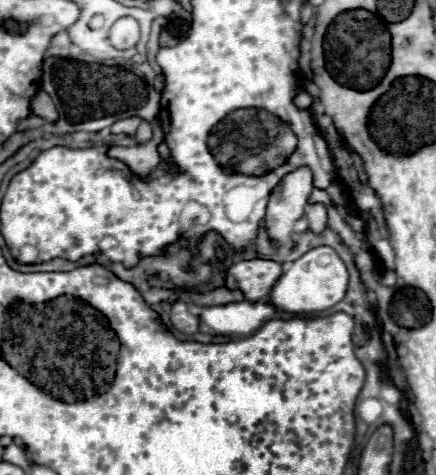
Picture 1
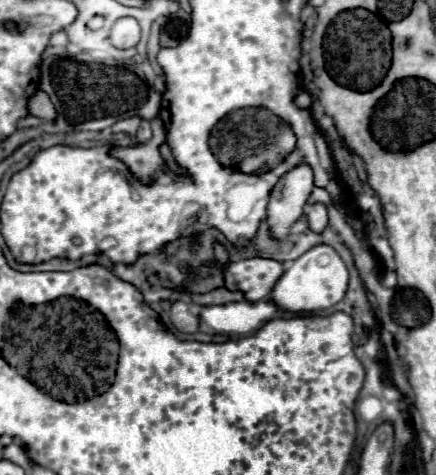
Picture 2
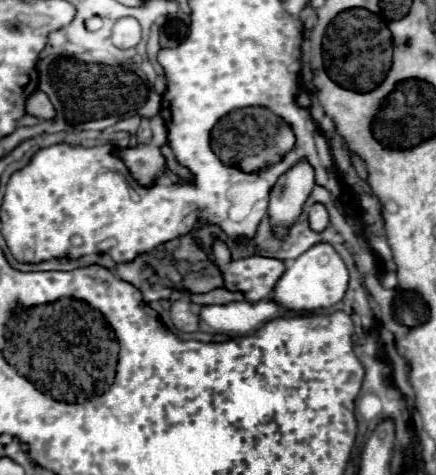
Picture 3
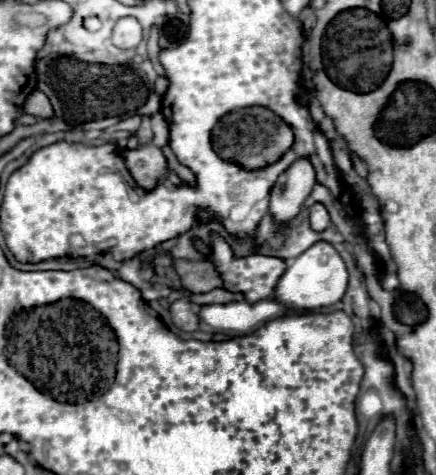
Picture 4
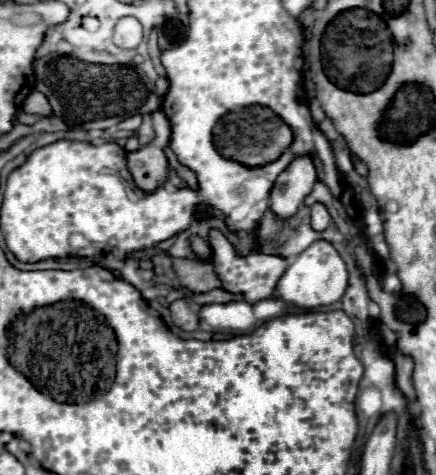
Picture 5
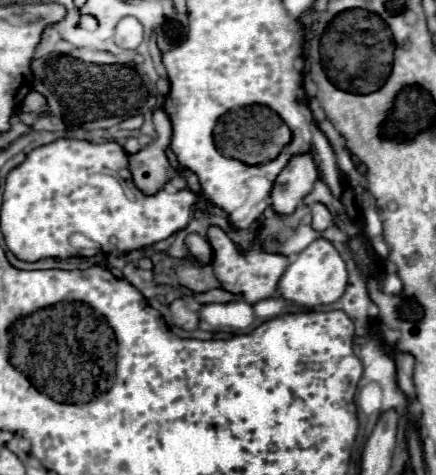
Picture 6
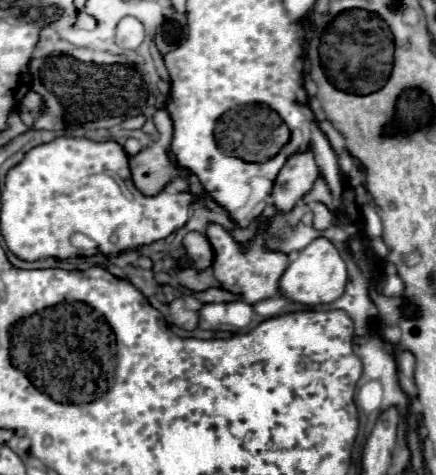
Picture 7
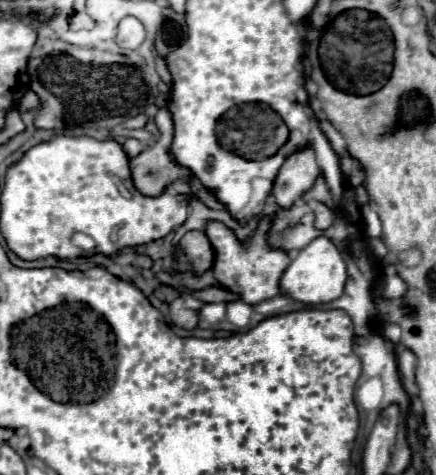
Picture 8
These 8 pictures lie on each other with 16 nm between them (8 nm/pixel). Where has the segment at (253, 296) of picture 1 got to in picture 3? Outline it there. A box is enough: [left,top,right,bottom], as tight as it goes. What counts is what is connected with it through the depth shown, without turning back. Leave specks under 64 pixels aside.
[214,242,284,302]

